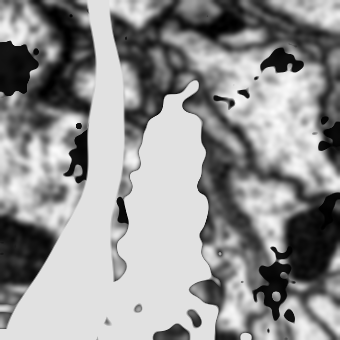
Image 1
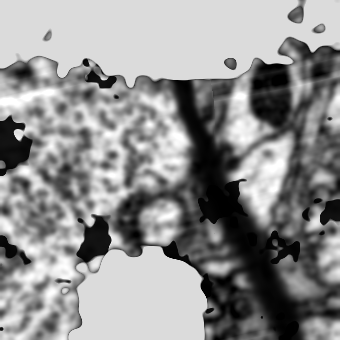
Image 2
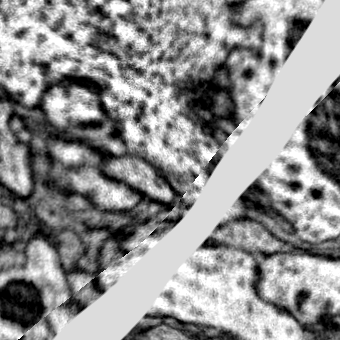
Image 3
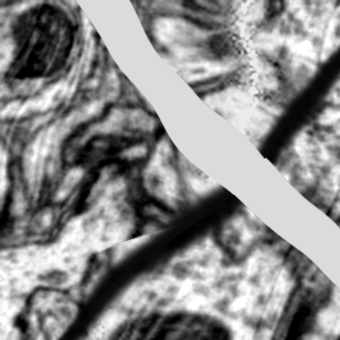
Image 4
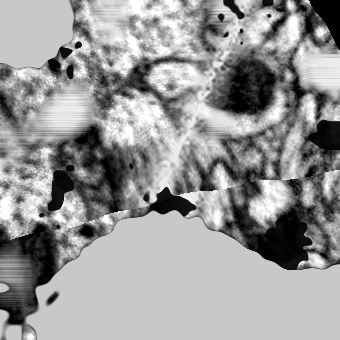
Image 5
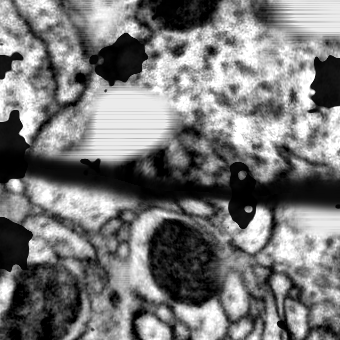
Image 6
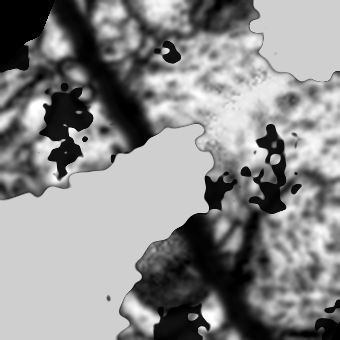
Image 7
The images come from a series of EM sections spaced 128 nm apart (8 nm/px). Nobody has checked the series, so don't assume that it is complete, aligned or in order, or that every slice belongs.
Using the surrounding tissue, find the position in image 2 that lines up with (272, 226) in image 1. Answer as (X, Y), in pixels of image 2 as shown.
(231, 121)

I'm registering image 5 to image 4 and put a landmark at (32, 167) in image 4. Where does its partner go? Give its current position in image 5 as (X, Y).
(320, 257)

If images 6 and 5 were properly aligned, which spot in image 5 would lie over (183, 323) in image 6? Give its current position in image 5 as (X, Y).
(295, 58)

